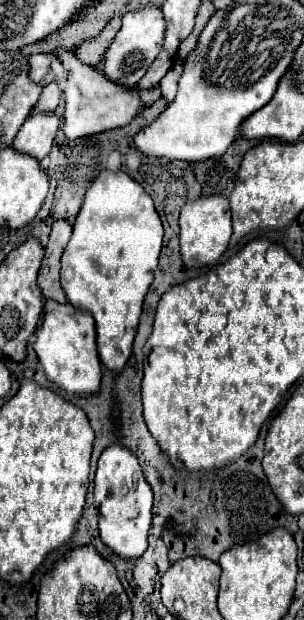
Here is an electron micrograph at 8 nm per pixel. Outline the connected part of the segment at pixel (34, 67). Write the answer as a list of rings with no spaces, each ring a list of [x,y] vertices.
[[[39,53],[39,55],[31,55],[27,61],[29,61],[29,79],[33,83],[39,83],[43,79],[43,75],[47,73],[47,69],[49,69],[51,55]]]

